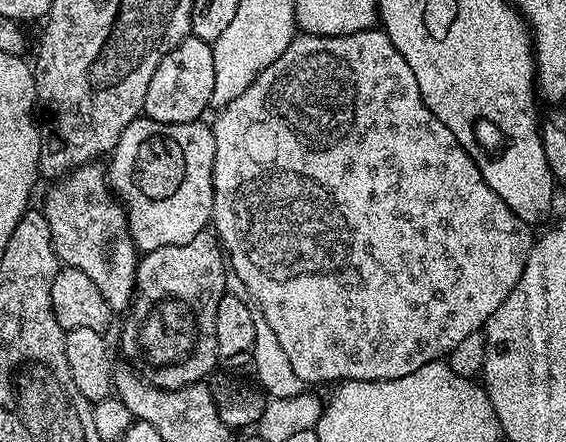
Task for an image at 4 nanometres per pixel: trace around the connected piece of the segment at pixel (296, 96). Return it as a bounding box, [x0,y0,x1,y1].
[211,26,534,385]

